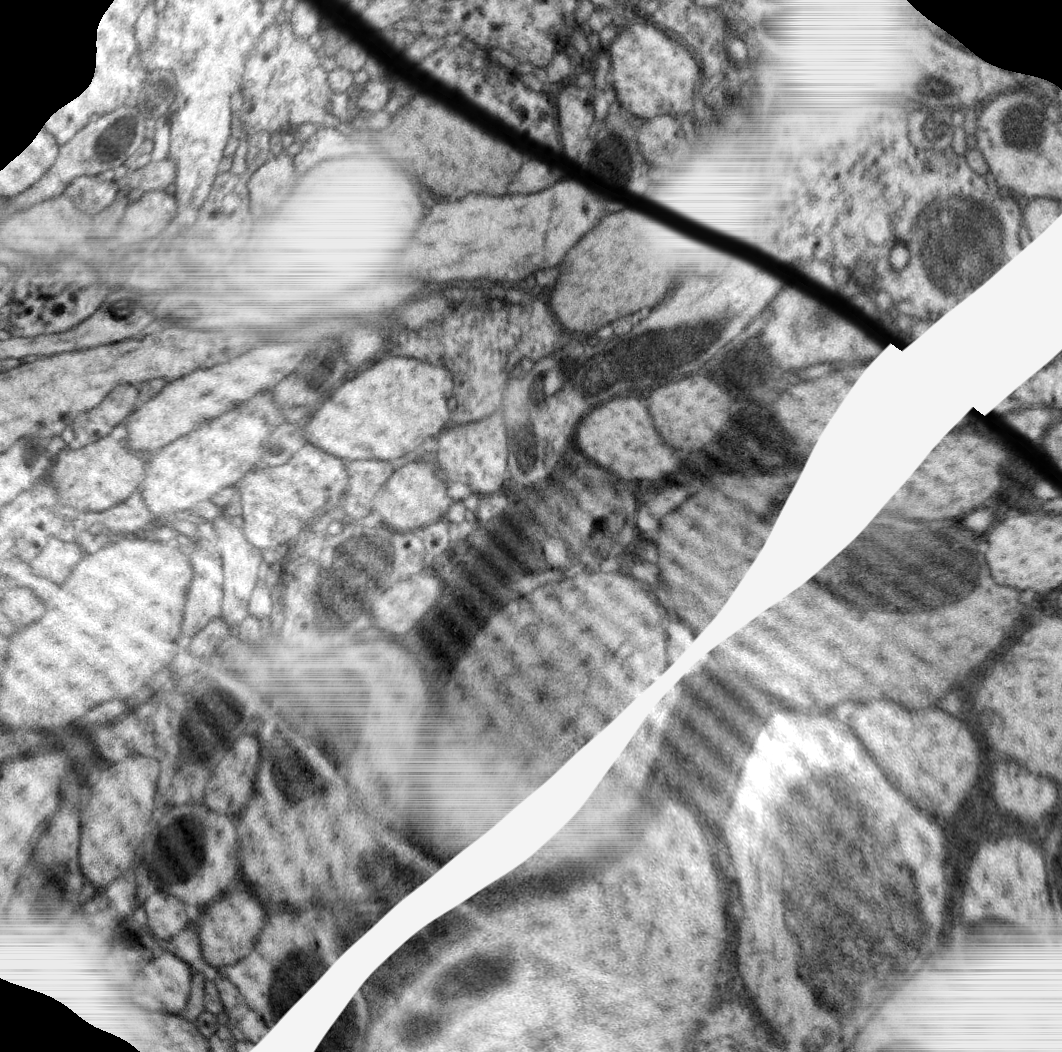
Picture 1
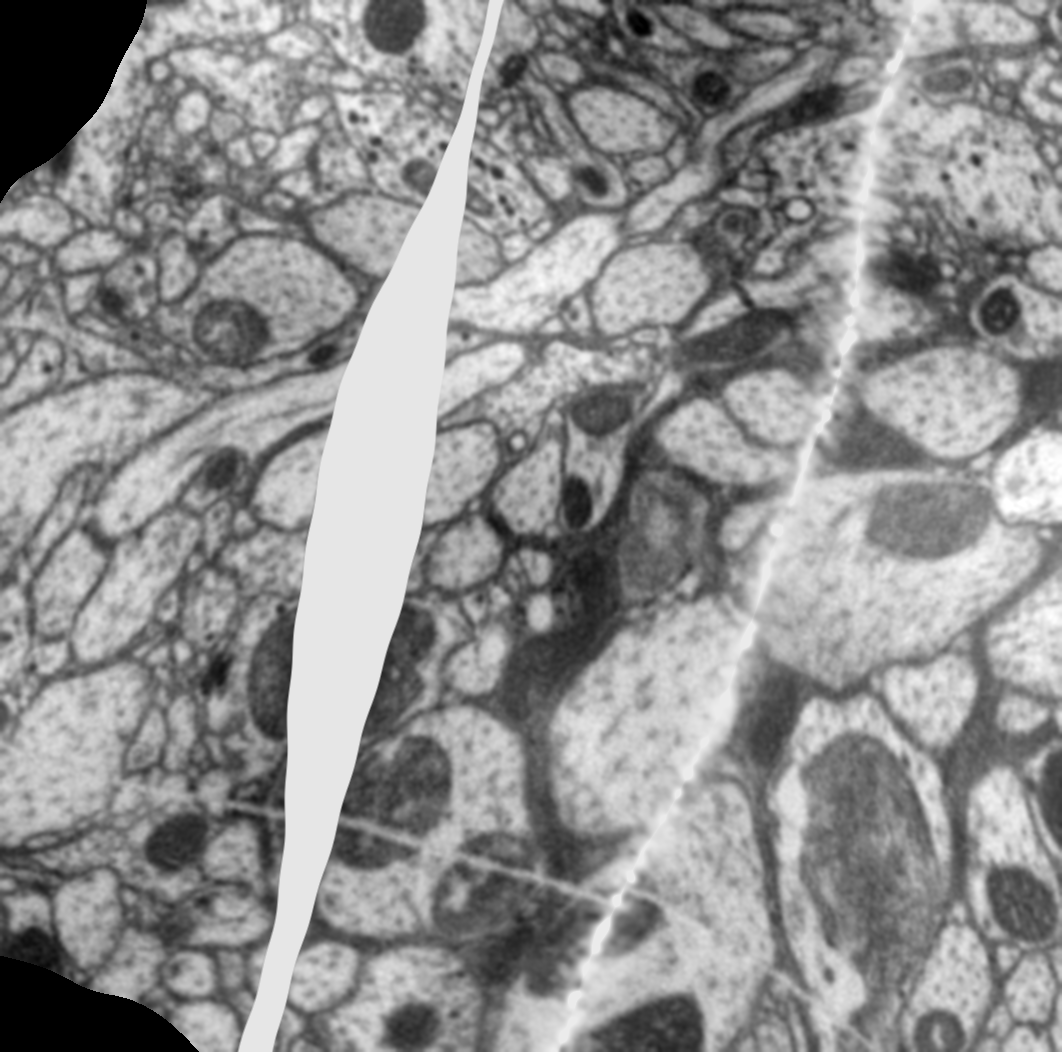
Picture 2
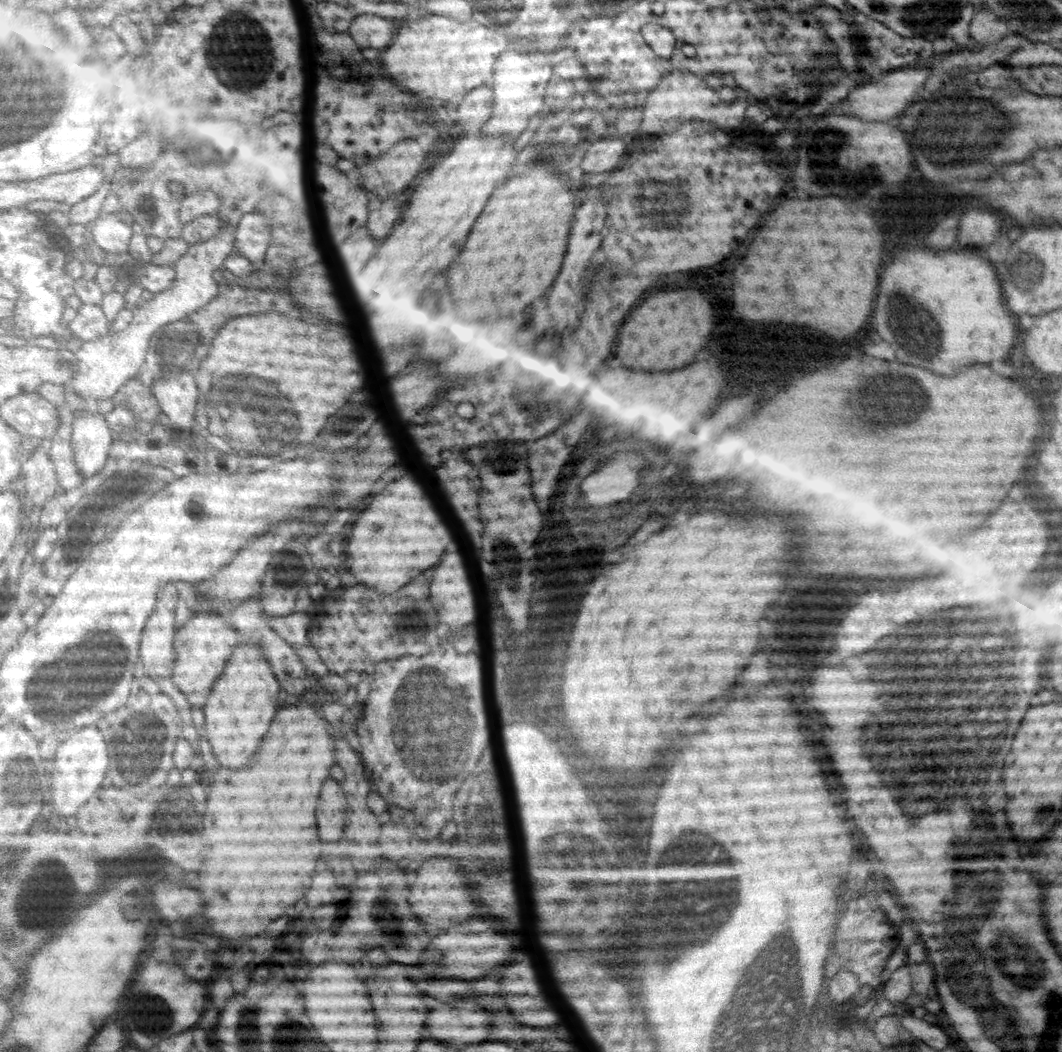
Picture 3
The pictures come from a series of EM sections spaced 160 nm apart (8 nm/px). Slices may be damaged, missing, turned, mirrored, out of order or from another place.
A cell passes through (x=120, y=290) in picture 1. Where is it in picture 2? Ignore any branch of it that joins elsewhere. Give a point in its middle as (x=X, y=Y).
(x=42, y=368)

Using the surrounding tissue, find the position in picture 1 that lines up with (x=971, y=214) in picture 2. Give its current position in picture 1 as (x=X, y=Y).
(x=923, y=283)

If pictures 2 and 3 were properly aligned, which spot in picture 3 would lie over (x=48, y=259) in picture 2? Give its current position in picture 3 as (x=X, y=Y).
(x=43, y=399)

